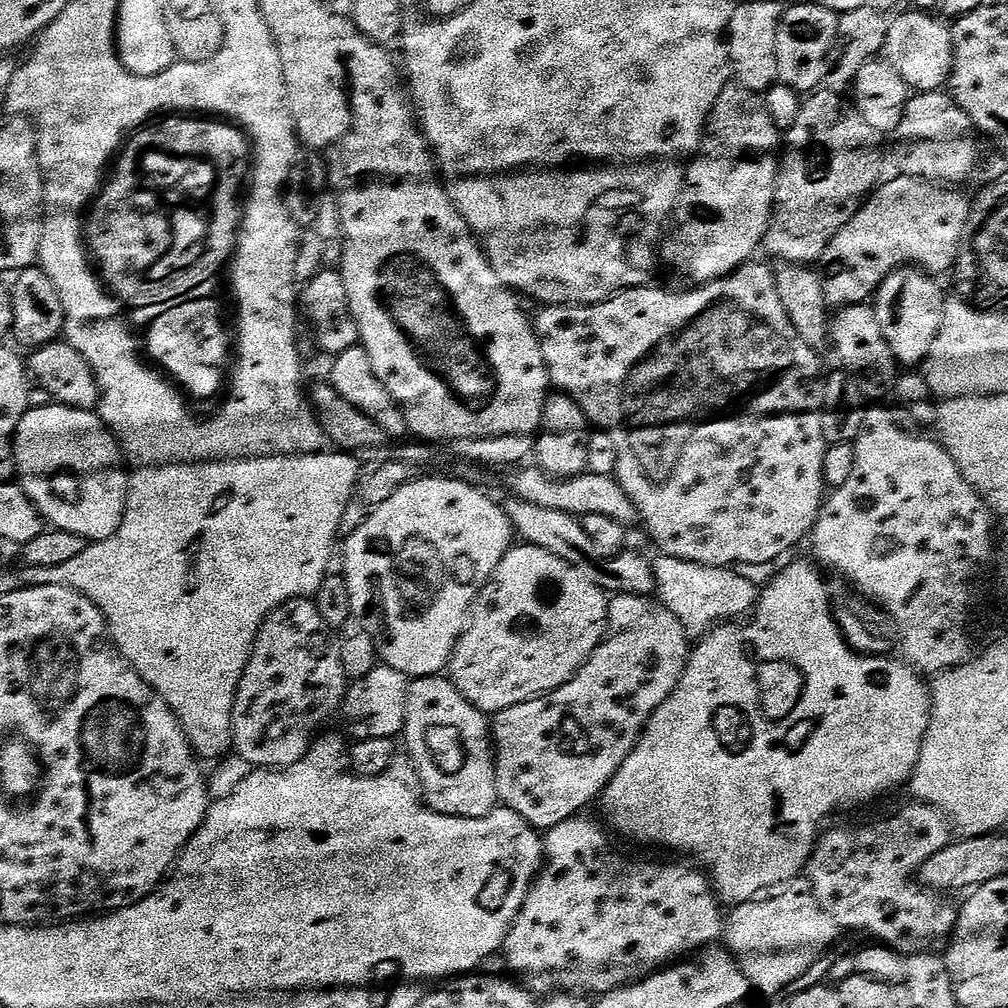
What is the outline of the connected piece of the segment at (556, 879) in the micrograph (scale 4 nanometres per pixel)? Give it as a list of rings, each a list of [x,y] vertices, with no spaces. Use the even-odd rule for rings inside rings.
[[[577,814],[547,829],[543,837],[544,867],[504,939],[502,956],[508,959],[509,970],[517,972],[512,974],[533,994],[613,992],[715,945],[724,930],[725,909],[712,891],[712,881],[699,867],[688,862],[659,864],[656,860],[631,860],[612,845],[613,837],[603,823],[595,824],[586,817]]]

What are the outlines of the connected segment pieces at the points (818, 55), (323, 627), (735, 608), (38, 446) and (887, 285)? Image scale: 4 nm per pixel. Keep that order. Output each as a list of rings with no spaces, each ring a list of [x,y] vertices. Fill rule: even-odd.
[[[815,2],[808,4],[796,4],[793,8],[783,9],[780,25],[778,26],[778,74],[779,83],[790,86],[794,91],[801,94],[811,94],[823,85],[824,75],[826,74],[826,58],[832,49],[834,38],[838,34],[838,22],[840,17],[834,10],[826,6],[818,6]]]
[[[311,599],[291,600],[275,608],[264,620],[250,662],[234,698],[232,711],[232,747],[235,755],[246,758],[256,770],[283,770],[294,766],[312,748],[320,727],[341,711],[346,691],[342,654],[337,633],[318,614]]]
[[[663,554],[655,558],[651,561],[656,586],[655,597],[678,618],[683,632],[690,640],[699,640],[707,635],[717,623],[734,622],[747,617],[759,603],[759,587],[756,588],[737,569],[706,567]]]
[[[55,402],[44,403],[48,404],[42,405],[41,408],[36,408],[37,406],[29,407],[27,414],[22,418],[22,422],[18,422],[16,437],[12,440],[12,453],[16,459],[16,476],[18,477],[20,488],[28,495],[30,502],[40,512],[40,517],[51,525],[55,531],[78,534],[85,542],[95,542],[110,538],[115,534],[122,522],[124,511],[126,510],[126,498],[128,497],[128,469],[124,454],[120,451],[120,444],[95,411],[87,412],[77,408],[67,408],[65,404],[57,404]]]
[[[914,267],[900,268],[890,273],[874,297],[876,317],[886,334],[886,342],[894,354],[897,365],[923,365],[930,346],[942,326],[946,293],[935,284],[931,275]]]

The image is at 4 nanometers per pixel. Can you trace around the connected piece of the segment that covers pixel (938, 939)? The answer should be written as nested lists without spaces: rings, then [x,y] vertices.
[[[911,803],[900,804],[893,812],[876,816],[865,824],[844,824],[829,832],[827,829],[817,839],[816,849],[806,869],[806,880],[812,895],[837,926],[849,928],[852,932],[865,932],[872,936],[868,938],[895,948],[905,957],[915,952],[933,951],[937,947],[935,944],[947,945],[956,930],[958,915],[957,905],[952,905],[947,895],[935,888],[925,888],[914,879],[923,864],[953,839],[954,829],[948,817],[933,804]]]

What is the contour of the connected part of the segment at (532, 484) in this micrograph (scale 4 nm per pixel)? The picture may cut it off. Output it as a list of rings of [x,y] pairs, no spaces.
[[[538,466],[531,467],[521,467],[521,472],[513,478],[511,495],[515,499],[525,500],[534,506],[546,506],[549,510],[562,510],[577,518],[602,514],[602,518],[614,518],[614,522],[625,526],[637,523],[636,507],[630,502],[630,498],[626,498],[626,492],[622,490],[615,475],[603,476],[585,471],[581,475],[571,476],[568,480],[554,480]]]

